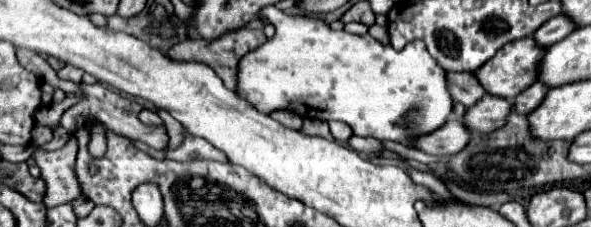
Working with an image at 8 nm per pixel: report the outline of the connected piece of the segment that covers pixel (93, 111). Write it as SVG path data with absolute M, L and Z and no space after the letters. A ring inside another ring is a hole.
M81 83L81 89L83 89L85 99L79 101L79 105L69 107L69 109L63 113L63 117L59 119L59 125L57 125L57 127L67 129L67 131L73 133L73 131L76 130L77 117L83 115L83 117L91 117L91 119L101 121L103 125L107 125L107 127L113 129L115 133L121 133L121 135L125 135L125 137L129 137L129 139L143 141L143 143L147 143L149 147L159 149L159 151L161 151L161 149L165 147L165 143L169 141L169 135L165 133L165 127L149 129L147 125L143 125L143 123L139 121L139 111L143 109L139 103L135 103L135 101L125 101L125 97L121 97L121 95L115 93L115 91L105 89L105 87L99 85L99 83L95 83L95 85L85 85L85 83ZM129 105L131 105L131 115L125 111L125 107L129 107Z

